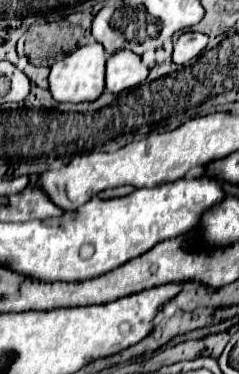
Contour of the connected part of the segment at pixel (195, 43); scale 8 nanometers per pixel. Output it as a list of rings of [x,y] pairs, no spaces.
[[[185,32],[179,36],[179,40],[175,42],[175,50],[173,50],[173,62],[175,64],[185,64],[191,58],[195,58],[205,46],[207,46],[207,36],[199,34],[199,32]]]

